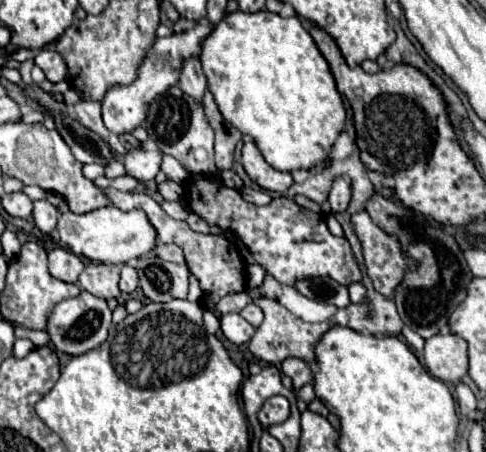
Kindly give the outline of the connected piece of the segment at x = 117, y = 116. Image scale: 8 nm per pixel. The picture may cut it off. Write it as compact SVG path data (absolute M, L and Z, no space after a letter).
M195 24L195 28L183 32L183 34L173 34L169 38L157 38L155 44L149 48L141 68L139 68L139 76L133 84L129 86L115 86L107 92L107 96L103 98L101 106L103 106L103 122L105 126L115 132L115 134L123 134L123 132L131 132L135 126L141 126L147 114L147 108L151 104L151 100L159 94L165 92L167 88L175 86L179 82L179 74L181 74L181 66L189 56L199 56L201 54L201 42L211 34L213 24Z

